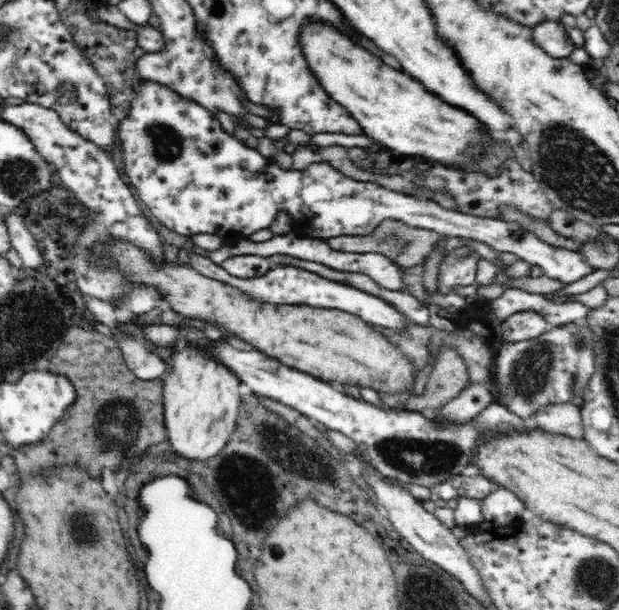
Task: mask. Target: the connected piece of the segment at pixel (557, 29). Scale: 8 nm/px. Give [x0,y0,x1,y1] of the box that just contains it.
[531,21,577,59]

